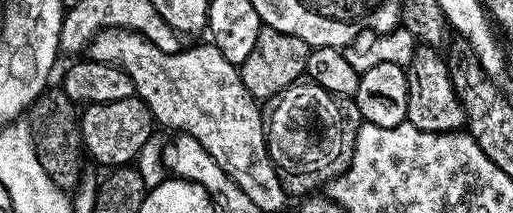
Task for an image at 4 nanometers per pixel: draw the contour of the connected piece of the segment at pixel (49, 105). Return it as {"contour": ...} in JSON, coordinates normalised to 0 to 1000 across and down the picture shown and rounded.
{"contour":[[[92,408],[68,465],[55,516],[55,601],[66,653],[66,704],[78,746],[78,784],[109,859],[109,878],[140,897],[152,873],[156,808],[162,798],[164,685],[148,610],[156,587],[156,512],[136,451],[117,408]]]}

